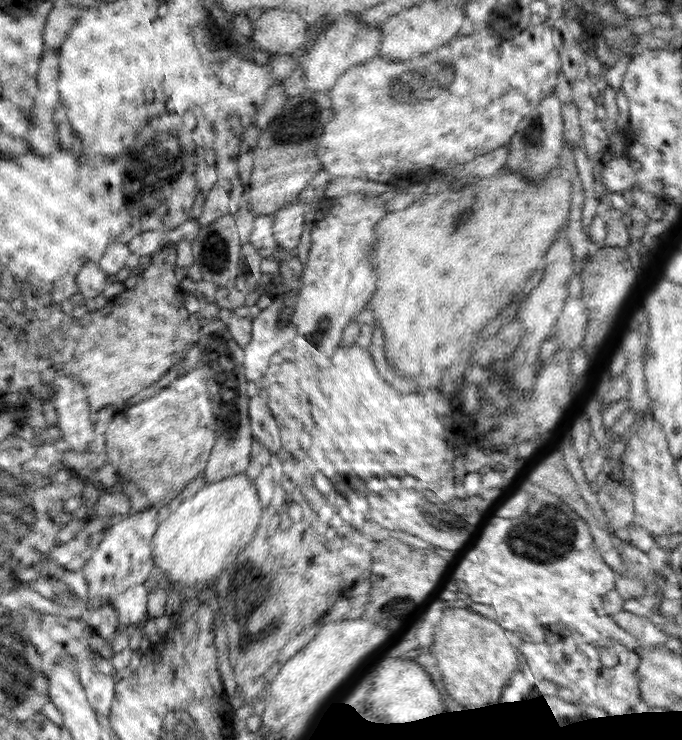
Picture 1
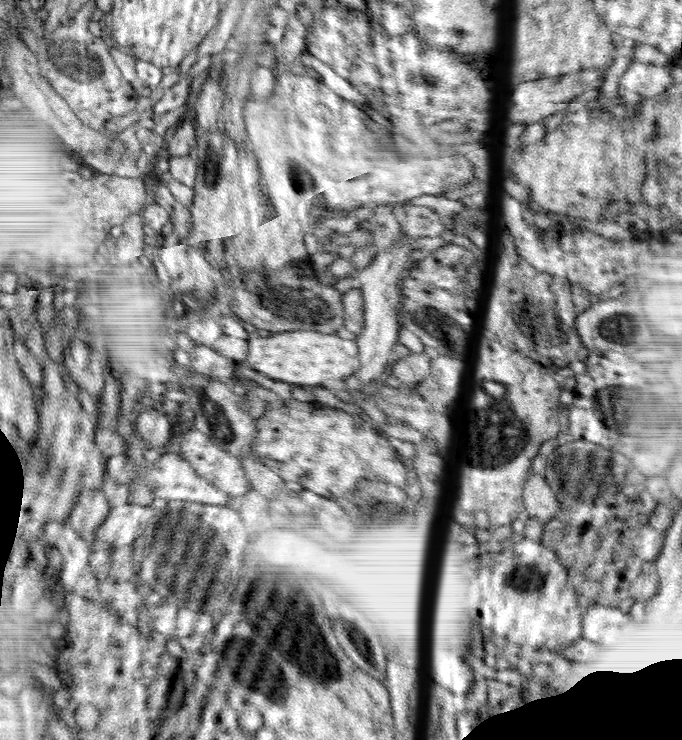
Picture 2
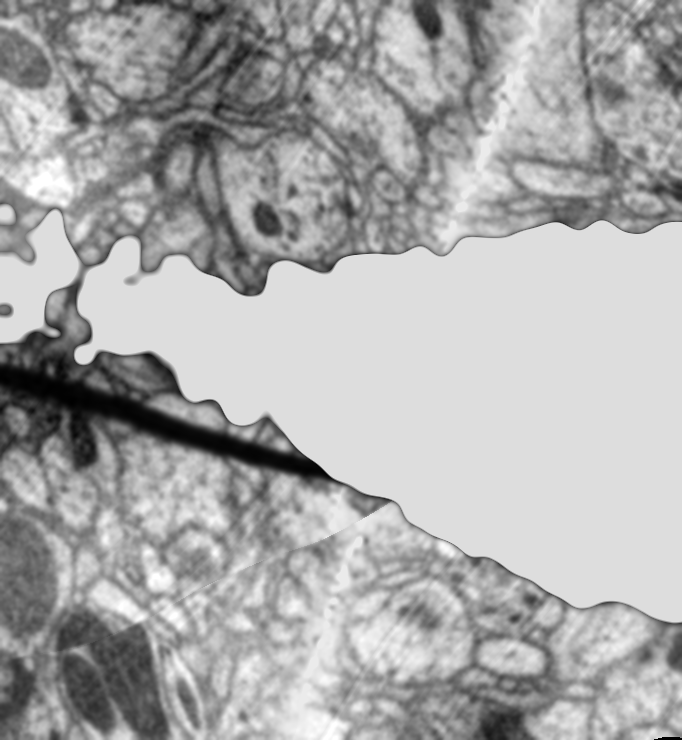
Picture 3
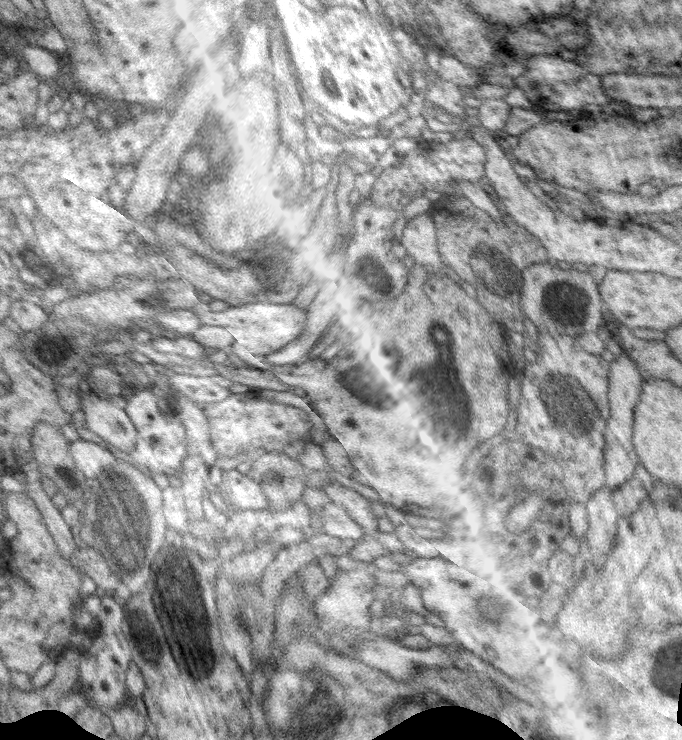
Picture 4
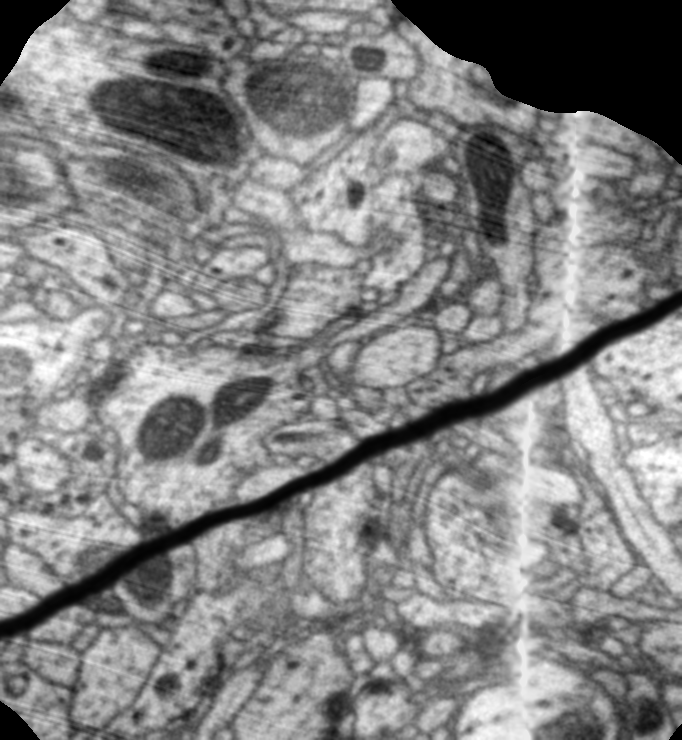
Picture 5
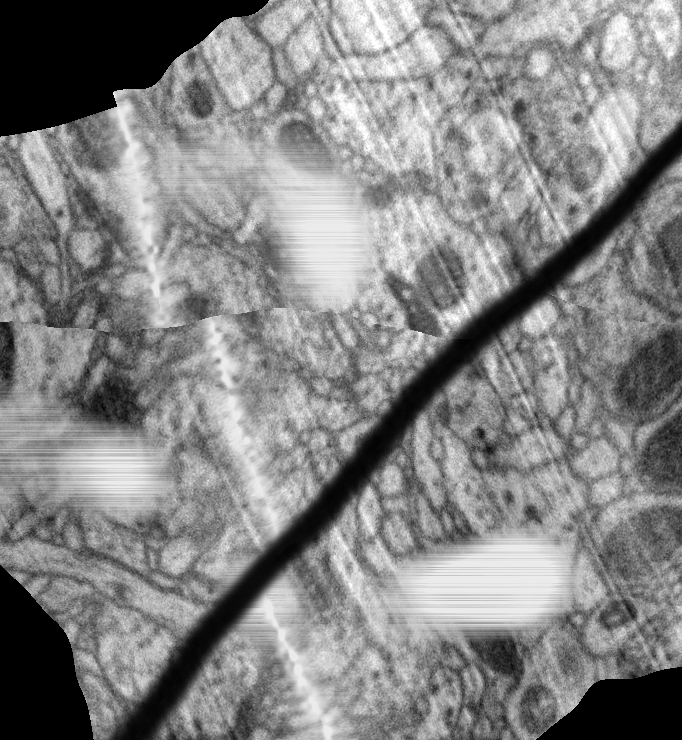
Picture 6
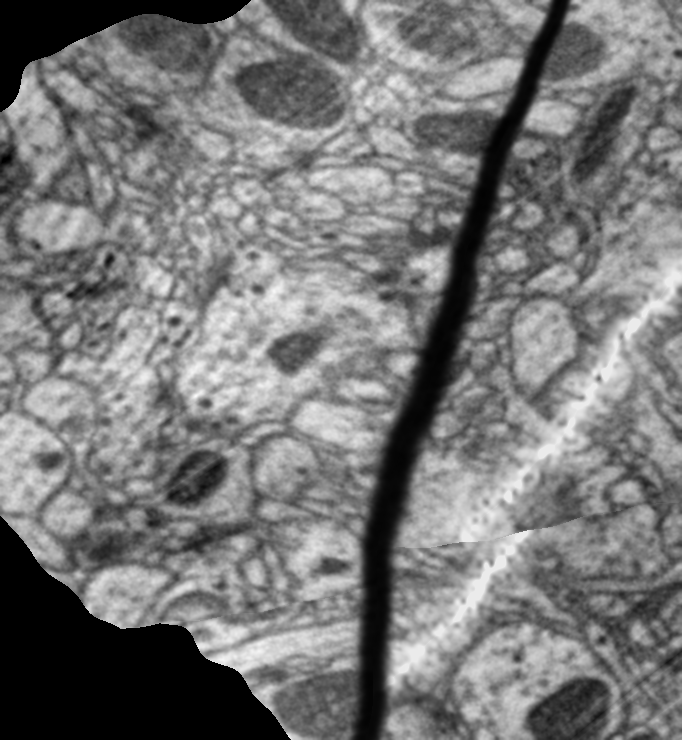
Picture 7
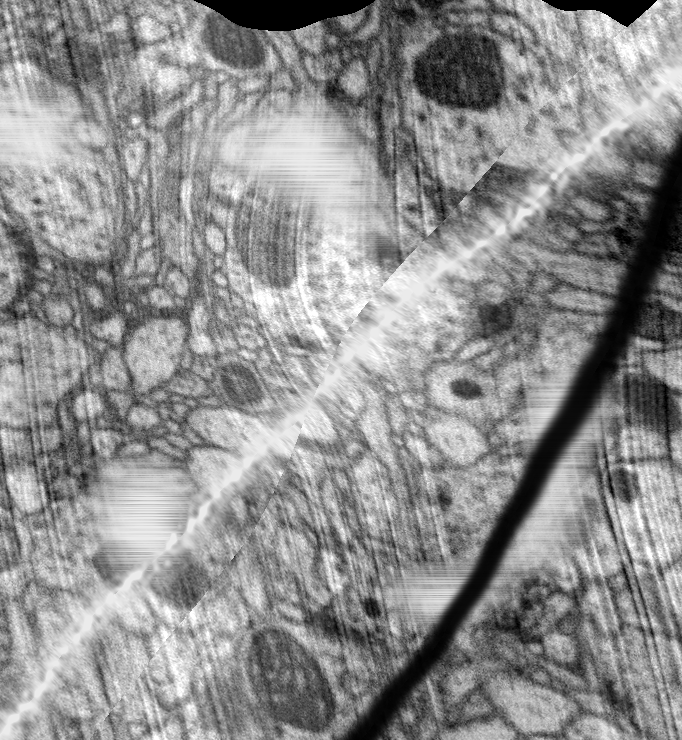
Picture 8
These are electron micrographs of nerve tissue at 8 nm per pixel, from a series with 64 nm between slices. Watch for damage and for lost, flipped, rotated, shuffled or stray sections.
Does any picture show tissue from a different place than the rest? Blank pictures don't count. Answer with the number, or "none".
1

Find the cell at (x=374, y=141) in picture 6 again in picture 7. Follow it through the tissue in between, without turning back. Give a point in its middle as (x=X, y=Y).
(x=133, y=410)

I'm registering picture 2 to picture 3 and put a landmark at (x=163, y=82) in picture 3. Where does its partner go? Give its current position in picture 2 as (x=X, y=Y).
(x=186, y=40)

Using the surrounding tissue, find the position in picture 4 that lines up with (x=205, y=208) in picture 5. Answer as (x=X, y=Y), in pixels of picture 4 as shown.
(x=226, y=547)

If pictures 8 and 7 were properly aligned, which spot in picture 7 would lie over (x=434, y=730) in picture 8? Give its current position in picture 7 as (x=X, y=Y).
(x=81, y=146)

